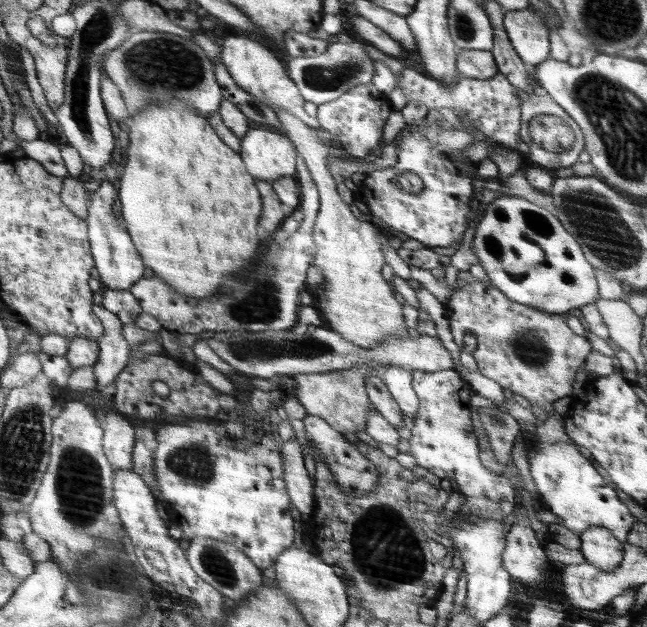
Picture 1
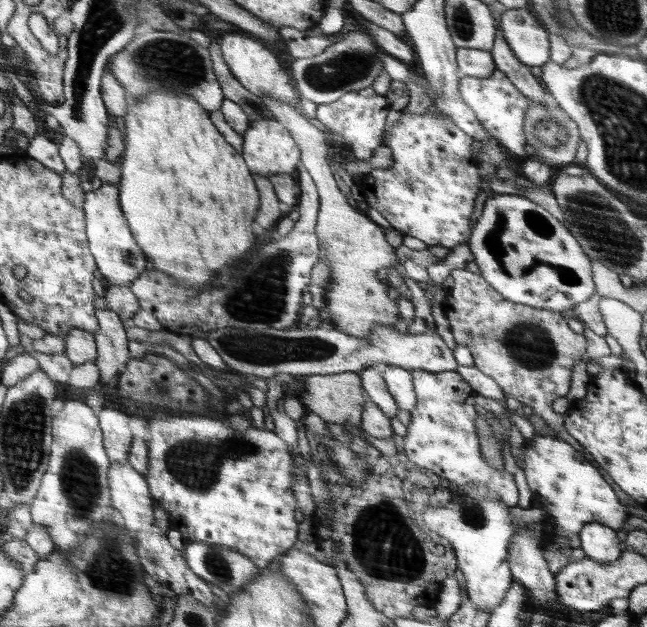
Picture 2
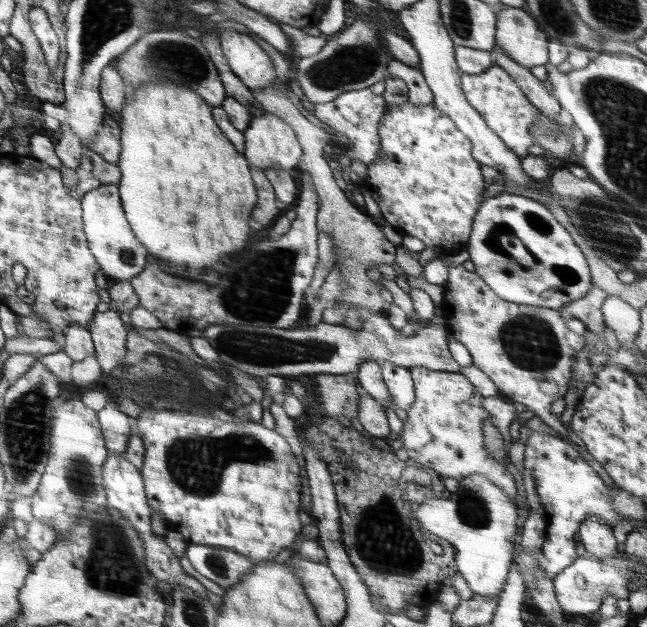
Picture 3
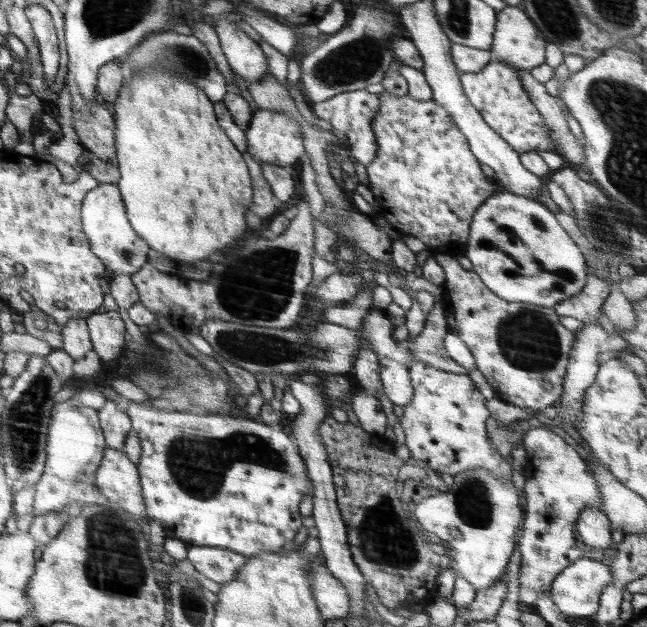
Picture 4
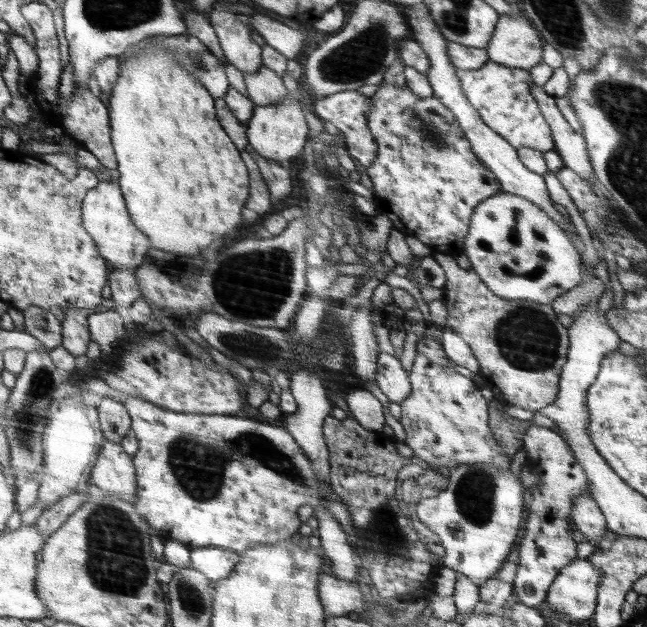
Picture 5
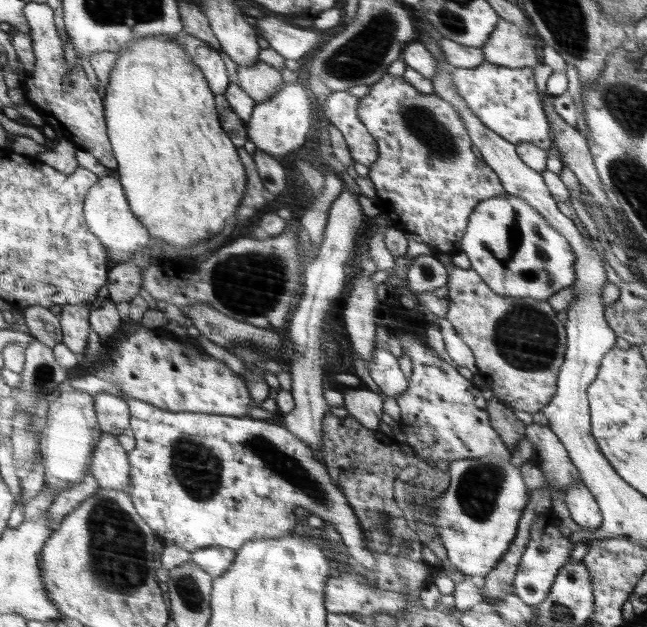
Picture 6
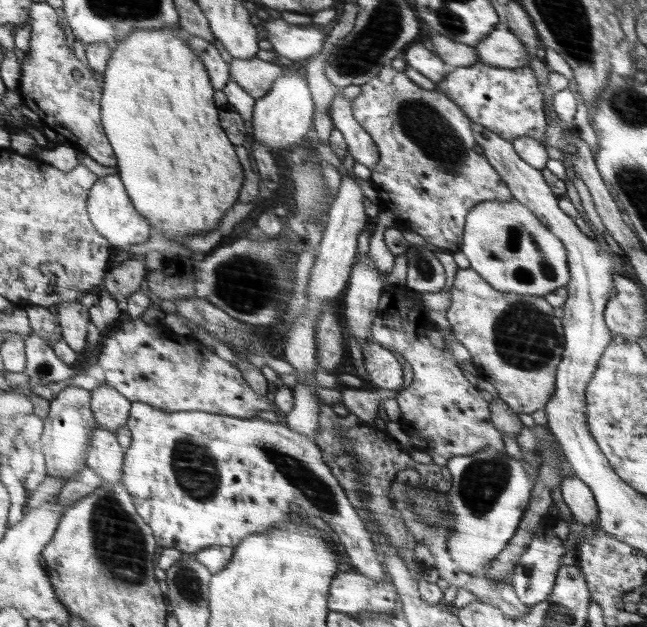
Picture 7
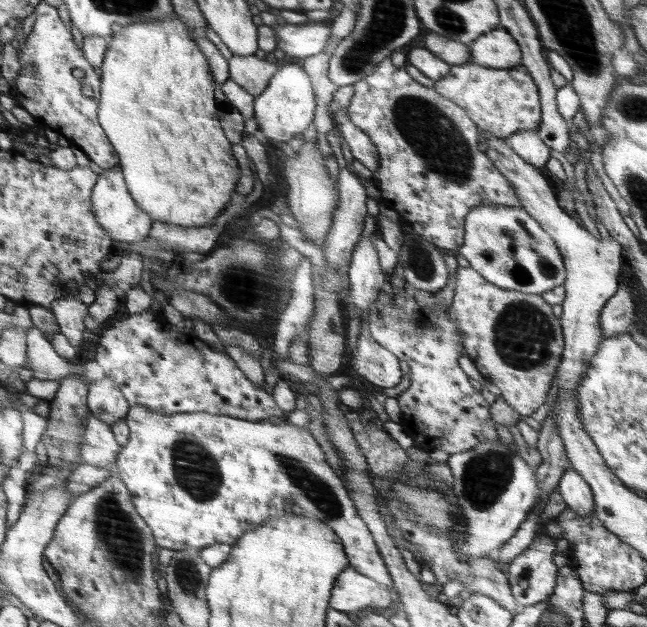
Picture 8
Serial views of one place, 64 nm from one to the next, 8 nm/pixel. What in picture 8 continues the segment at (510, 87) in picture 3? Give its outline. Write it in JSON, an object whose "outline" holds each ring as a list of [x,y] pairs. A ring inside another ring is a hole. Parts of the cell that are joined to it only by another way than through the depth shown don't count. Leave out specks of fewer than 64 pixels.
{"outline":[[[470,62],[451,65],[445,77],[434,81],[433,89],[467,111],[480,131],[487,131],[498,138],[507,139],[516,131],[526,129],[538,132],[540,127],[539,90],[522,64],[510,69],[484,68]]]}

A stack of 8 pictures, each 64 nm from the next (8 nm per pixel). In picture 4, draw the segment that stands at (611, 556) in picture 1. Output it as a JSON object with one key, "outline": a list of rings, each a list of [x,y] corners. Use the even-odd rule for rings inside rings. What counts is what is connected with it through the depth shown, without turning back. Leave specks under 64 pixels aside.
{"outline":[[[592,505],[580,509],[576,528],[580,539],[591,549],[605,549],[614,546],[610,532],[611,524],[605,513]]]}

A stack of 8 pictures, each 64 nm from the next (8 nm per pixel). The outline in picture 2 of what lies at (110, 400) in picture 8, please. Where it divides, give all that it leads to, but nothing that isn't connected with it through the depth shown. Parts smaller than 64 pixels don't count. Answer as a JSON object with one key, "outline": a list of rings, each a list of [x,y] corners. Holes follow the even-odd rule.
{"outline":[[[106,407],[100,411],[99,418],[105,432],[105,445],[109,457],[114,461],[128,462],[128,453],[132,444],[132,433],[128,426],[129,414],[120,408]]]}

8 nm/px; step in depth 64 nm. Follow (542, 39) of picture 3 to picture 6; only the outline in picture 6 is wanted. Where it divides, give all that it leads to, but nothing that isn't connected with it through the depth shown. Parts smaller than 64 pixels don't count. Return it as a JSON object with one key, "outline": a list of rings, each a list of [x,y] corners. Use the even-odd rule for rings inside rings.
{"outline":[[[500,20],[492,36],[482,45],[485,62],[508,68],[535,68],[540,64],[536,47],[541,41],[514,22]]]}

